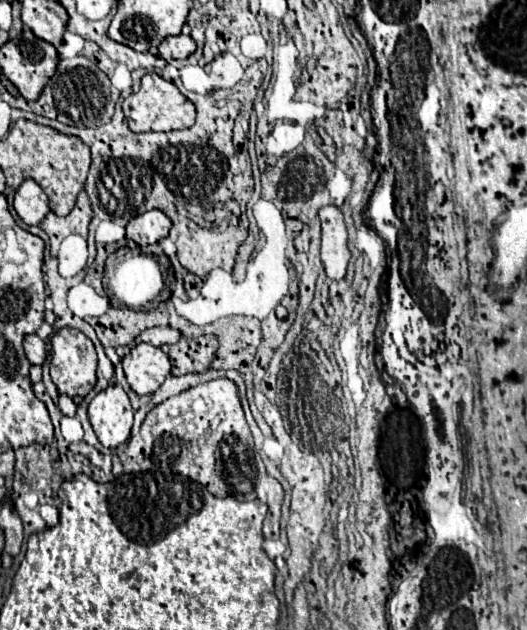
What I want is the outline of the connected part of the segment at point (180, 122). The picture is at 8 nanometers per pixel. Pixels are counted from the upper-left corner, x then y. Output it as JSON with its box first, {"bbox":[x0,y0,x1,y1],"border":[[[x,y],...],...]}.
{"bbox":[122,74,194,132],"border":[[[146,74],[142,78],[140,90],[124,100],[122,112],[132,132],[168,132],[190,128],[194,124],[194,104],[188,102],[172,82],[164,80],[158,74]]]}

